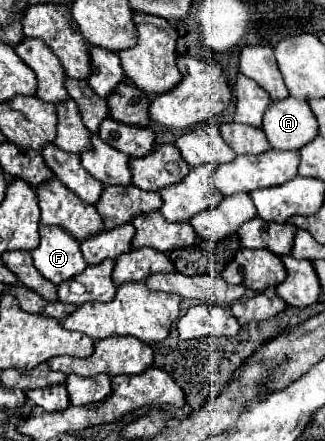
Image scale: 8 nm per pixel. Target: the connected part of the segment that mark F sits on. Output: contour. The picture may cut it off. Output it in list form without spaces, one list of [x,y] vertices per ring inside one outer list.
[[[41,225],[39,235],[41,243],[31,251],[31,257],[45,279],[49,279],[53,285],[59,285],[85,271],[87,263],[81,255],[79,241],[67,231],[61,231],[61,227]]]

